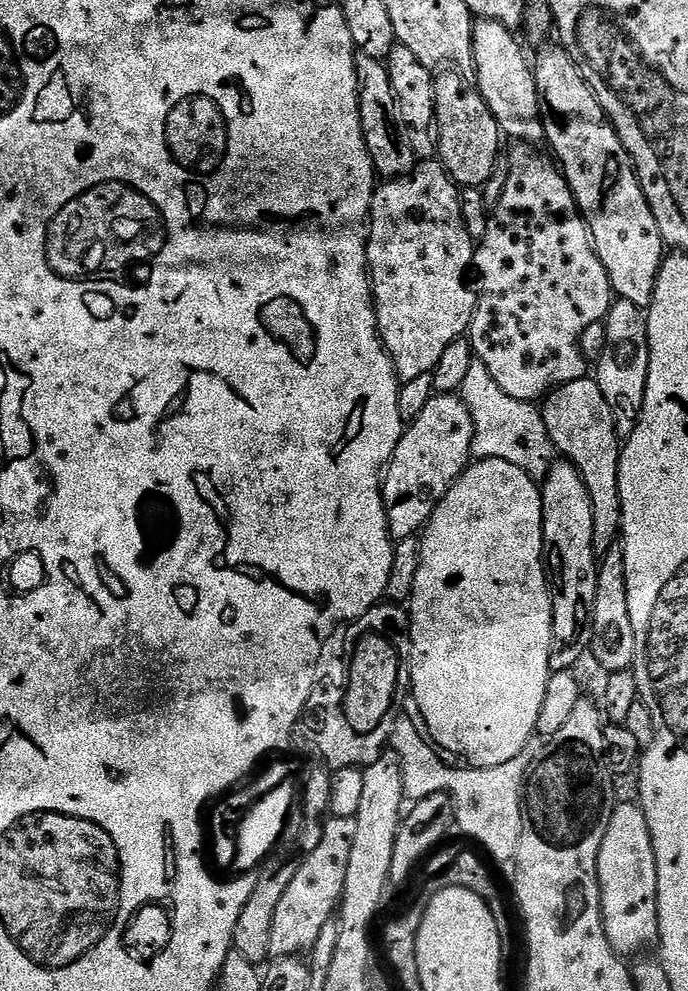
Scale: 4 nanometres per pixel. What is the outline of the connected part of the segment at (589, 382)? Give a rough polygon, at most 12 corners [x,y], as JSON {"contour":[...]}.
{"contour":[[592,378],[553,388],[553,449],[586,482],[592,547],[617,543],[622,437]]}

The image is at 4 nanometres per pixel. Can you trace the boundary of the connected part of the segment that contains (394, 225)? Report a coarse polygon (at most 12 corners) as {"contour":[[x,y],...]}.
{"contour":[[439,159],[385,179],[366,228],[401,381],[472,327],[474,241]]}

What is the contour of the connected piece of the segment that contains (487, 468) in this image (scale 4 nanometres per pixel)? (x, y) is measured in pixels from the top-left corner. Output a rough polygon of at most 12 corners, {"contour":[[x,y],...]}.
{"contour":[[476,460],[420,536],[412,696],[474,768],[533,743],[541,485]]}

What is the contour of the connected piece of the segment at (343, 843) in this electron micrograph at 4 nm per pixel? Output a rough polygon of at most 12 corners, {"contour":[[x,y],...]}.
{"contour":[[355,815],[324,820],[270,926],[270,957],[318,942],[344,894]]}

